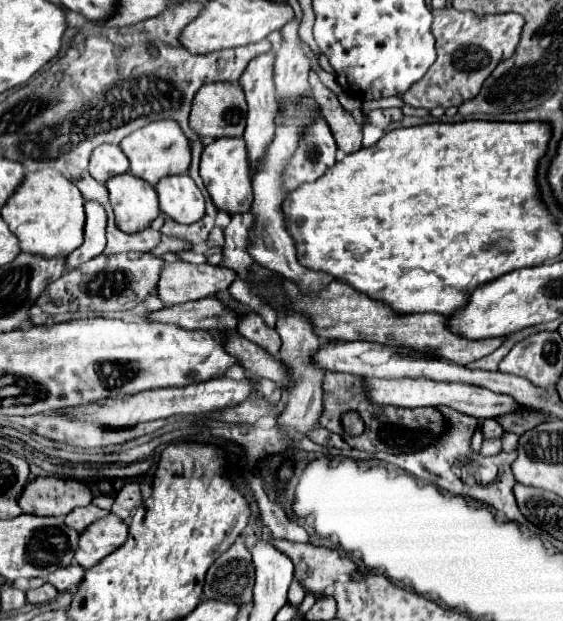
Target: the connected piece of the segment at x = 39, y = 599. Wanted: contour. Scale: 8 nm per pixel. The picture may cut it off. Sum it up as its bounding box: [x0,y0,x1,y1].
[27,581,59,605]

